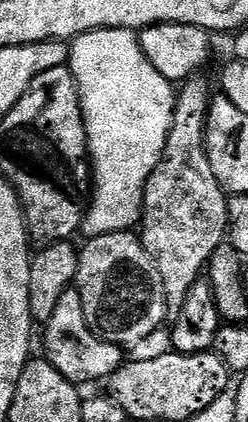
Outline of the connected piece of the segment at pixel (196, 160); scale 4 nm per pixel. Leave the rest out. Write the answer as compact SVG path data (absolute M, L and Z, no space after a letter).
M201 78L183 81L176 93L176 113L166 138L164 156L144 188L144 211L140 213L140 245L154 262L162 278L162 290L169 313L176 314L190 288L206 272L214 250L228 234L229 193L214 178L210 158L204 148L204 122L210 91Z

